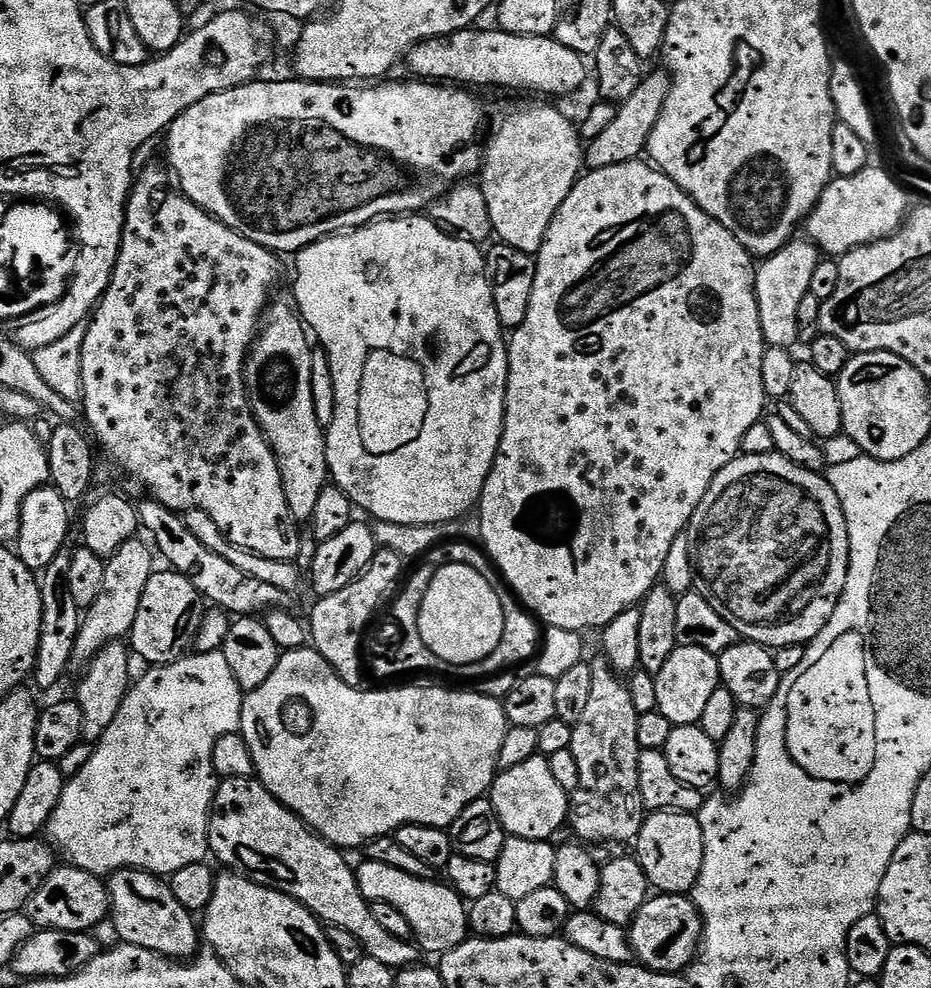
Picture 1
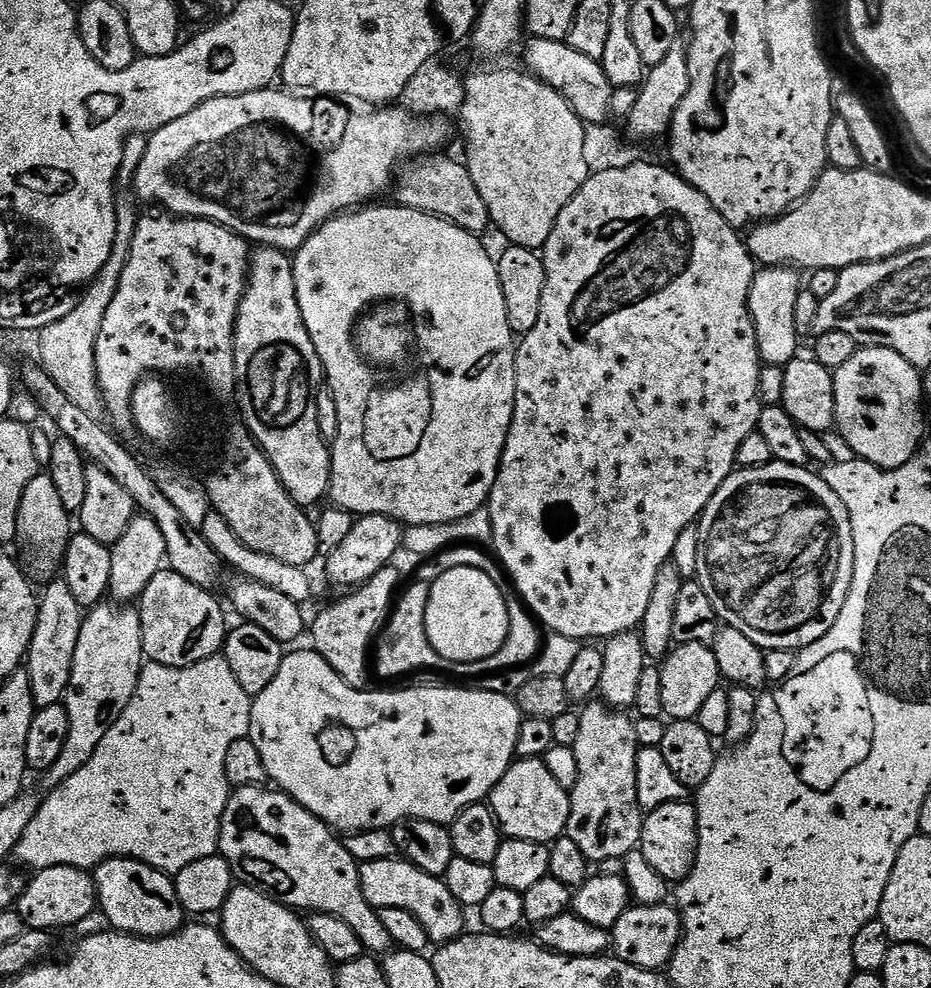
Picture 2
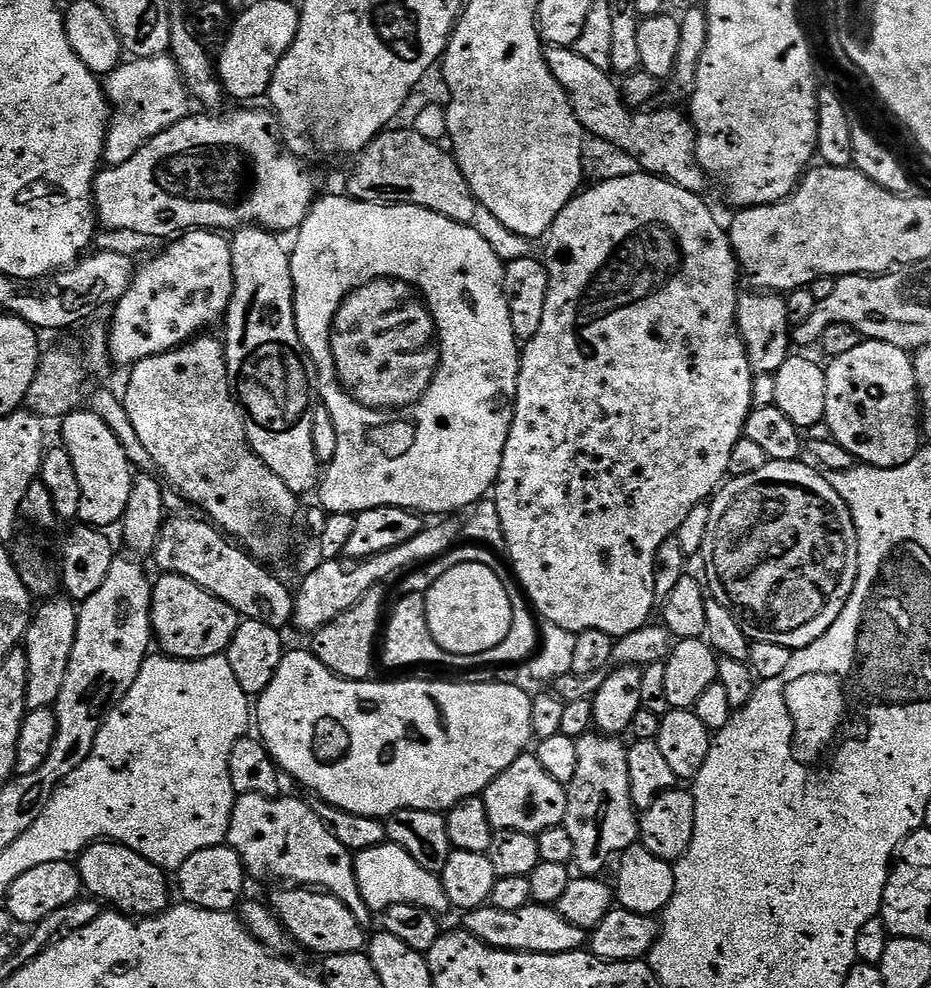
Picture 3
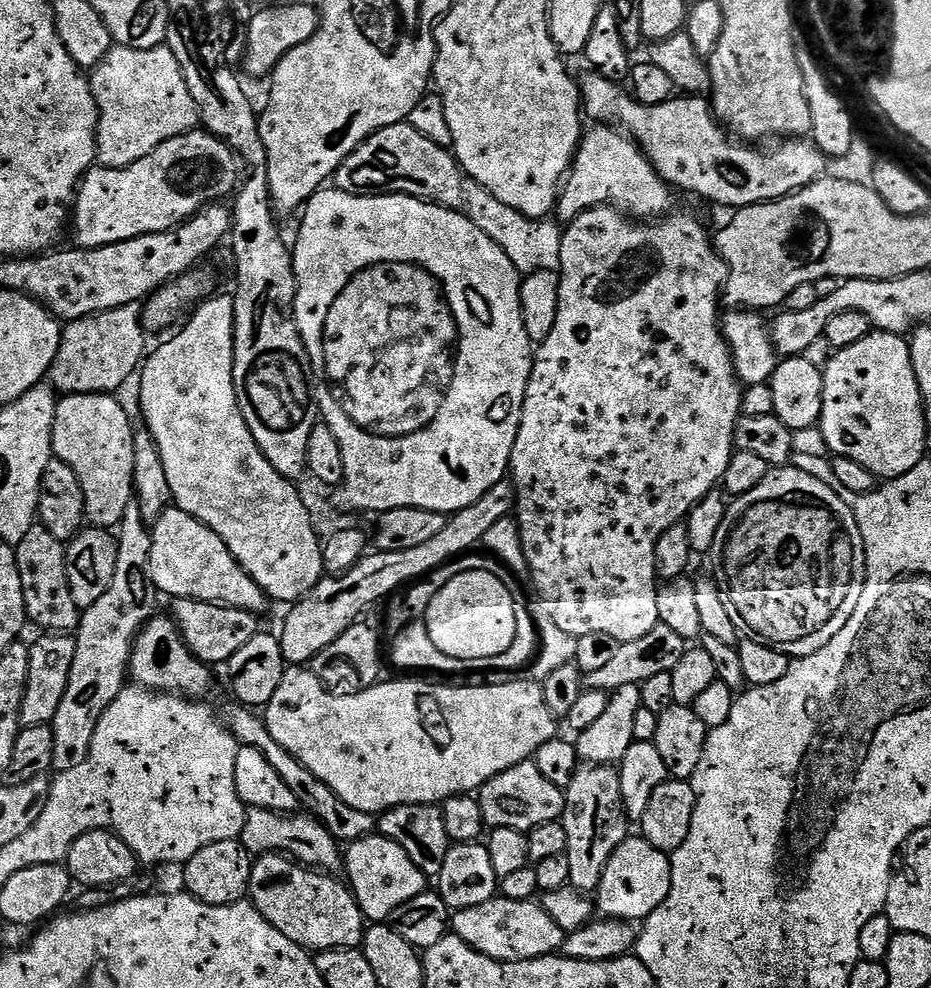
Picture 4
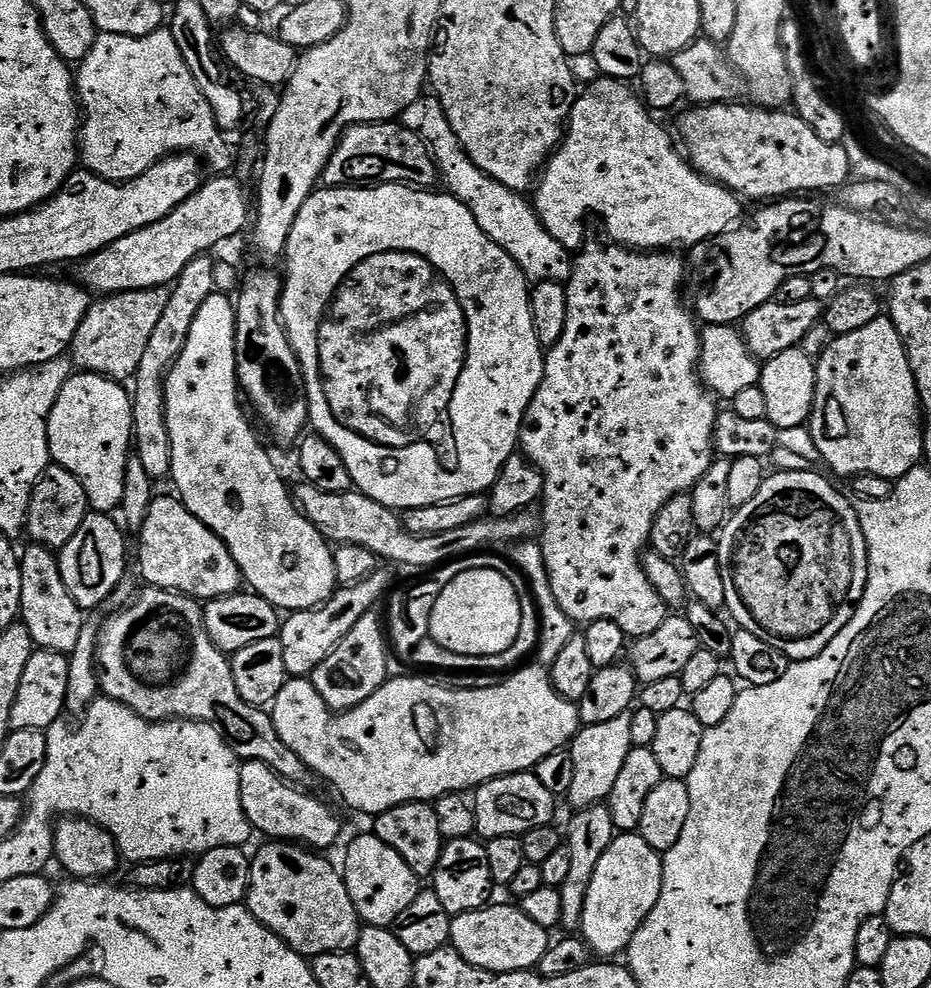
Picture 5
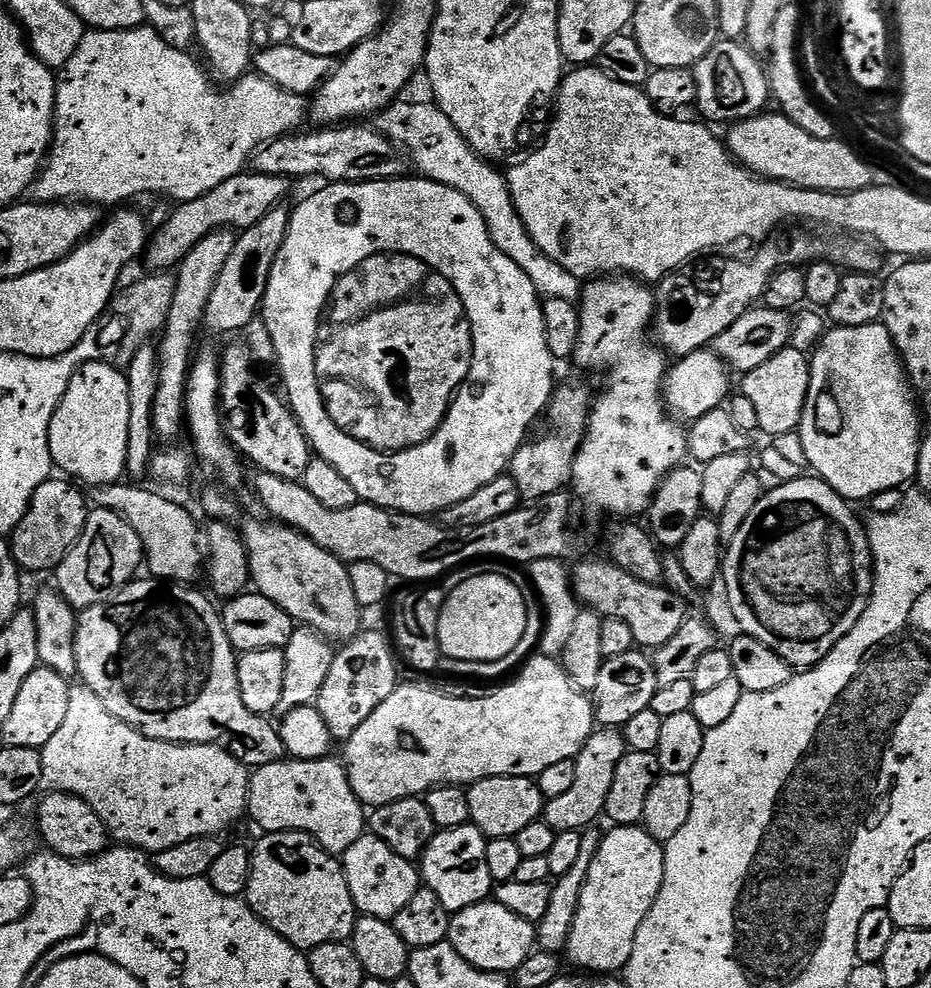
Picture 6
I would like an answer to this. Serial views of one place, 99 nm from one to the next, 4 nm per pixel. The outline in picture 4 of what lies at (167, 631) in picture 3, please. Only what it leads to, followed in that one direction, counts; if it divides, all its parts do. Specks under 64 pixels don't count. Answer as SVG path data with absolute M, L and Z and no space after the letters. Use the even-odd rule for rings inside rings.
M177 599L170 609L176 625L180 628L180 637L187 642L188 648L209 666L227 665L228 659L250 638L254 638L260 631L257 613L248 612L246 609L227 607L221 603L210 601Z

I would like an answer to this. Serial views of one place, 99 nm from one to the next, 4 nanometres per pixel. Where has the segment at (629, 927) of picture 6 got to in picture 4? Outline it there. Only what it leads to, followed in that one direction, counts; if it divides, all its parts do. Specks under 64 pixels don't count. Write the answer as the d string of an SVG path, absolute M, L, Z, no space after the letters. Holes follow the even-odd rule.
M632 834L627 840L616 847L616 852L610 858L610 862L604 868L600 879L600 887L594 893L594 904L601 917L612 921L643 922L648 915L670 894L670 882L672 881L672 861L669 853L660 852L650 842L645 840L643 835Z

